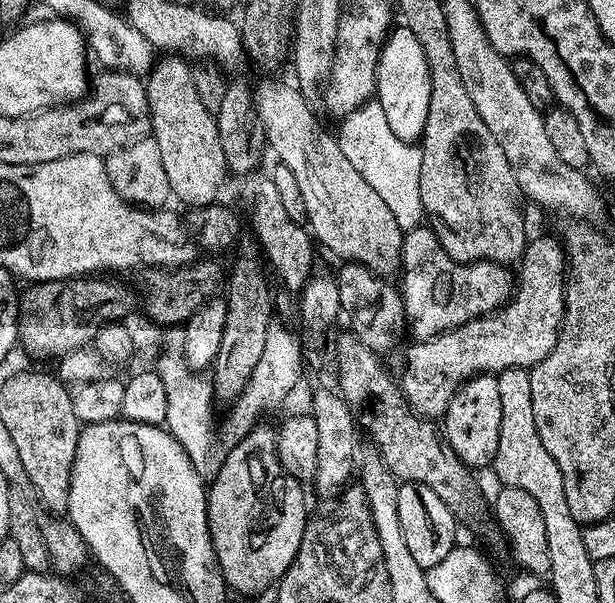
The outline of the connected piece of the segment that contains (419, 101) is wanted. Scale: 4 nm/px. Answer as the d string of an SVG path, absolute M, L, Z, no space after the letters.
M399 28L387 35L376 61L375 84L374 96L380 105L381 114L386 116L390 132L404 142L419 141L423 137L426 112L429 111L430 82L422 46L413 32Z

